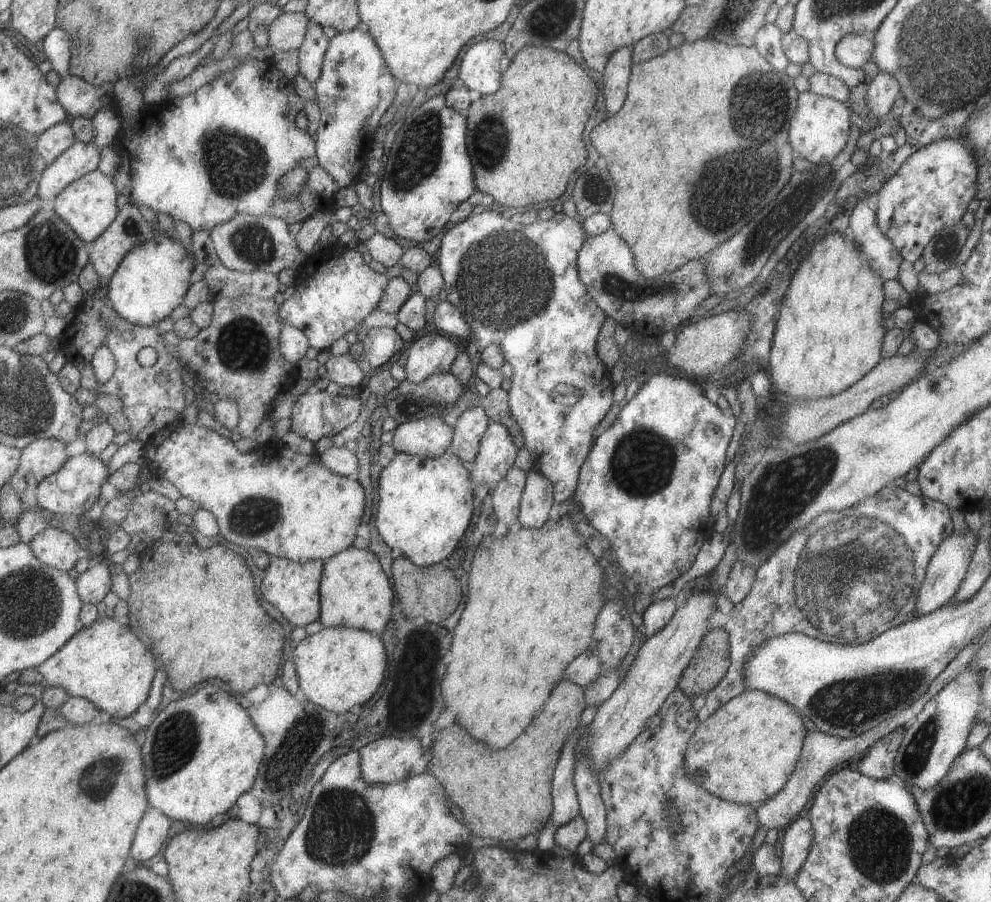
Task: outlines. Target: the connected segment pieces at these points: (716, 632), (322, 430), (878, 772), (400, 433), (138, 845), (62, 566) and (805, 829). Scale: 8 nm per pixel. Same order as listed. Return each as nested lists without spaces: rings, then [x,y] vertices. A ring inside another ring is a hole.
[[[710,627],[677,679],[677,688],[689,697],[708,693],[725,676],[729,653],[728,632],[722,627]]]
[[[319,391],[315,394],[302,394],[295,403],[292,411],[292,430],[300,437],[311,442],[317,442],[325,436],[333,437],[345,430],[349,424],[353,424],[354,418],[361,414],[361,408],[365,397],[365,391],[353,392],[351,397],[331,396],[329,392]]]
[[[906,726],[895,727],[873,742],[868,749],[863,751],[856,771],[875,780],[884,779],[893,774],[893,761],[905,728]]]
[[[443,416],[398,424],[392,445],[398,453],[437,458],[452,450],[456,430]]]
[[[153,806],[145,813],[140,822],[136,840],[132,848],[132,858],[137,864],[149,862],[157,853],[165,850],[169,840],[169,833],[174,820],[164,812]]]
[[[50,526],[39,532],[30,545],[41,562],[62,571],[75,569],[77,561],[84,555],[80,540],[59,527]]]
[[[797,817],[783,834],[779,875],[789,881],[794,880],[798,868],[803,864],[810,849],[813,829],[809,819]]]

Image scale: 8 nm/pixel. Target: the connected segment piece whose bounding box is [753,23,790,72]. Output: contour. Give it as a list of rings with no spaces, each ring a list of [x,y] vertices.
[[[765,23],[762,28],[754,34],[753,46],[757,52],[779,72],[784,72],[790,60],[785,56],[782,49],[782,32],[774,23]]]

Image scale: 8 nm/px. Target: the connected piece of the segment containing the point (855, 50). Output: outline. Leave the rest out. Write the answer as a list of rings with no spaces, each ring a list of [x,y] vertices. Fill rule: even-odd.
[[[844,34],[835,45],[835,58],[846,67],[861,69],[872,58],[873,43],[863,34]]]

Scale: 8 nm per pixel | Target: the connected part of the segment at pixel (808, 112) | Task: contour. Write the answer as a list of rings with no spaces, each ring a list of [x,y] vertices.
[[[811,91],[798,93],[793,120],[789,124],[788,141],[793,155],[799,155],[814,165],[829,163],[841,152],[849,138],[850,111],[845,103],[813,94]]]

